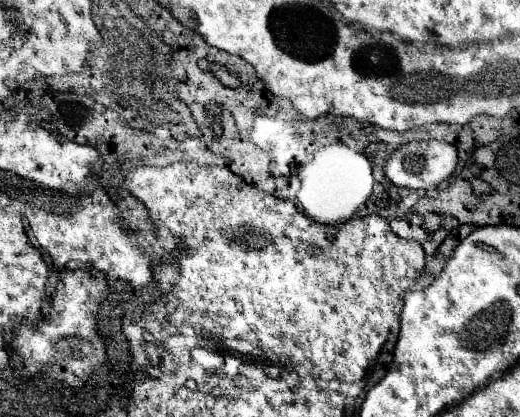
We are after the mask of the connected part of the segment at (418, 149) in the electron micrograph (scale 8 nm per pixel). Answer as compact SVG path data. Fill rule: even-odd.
M430 140L430 142L408 142L400 146L390 160L384 166L386 176L390 178L392 184L410 188L410 190L426 190L438 186L442 180L446 180L456 168L456 146L440 140Z

